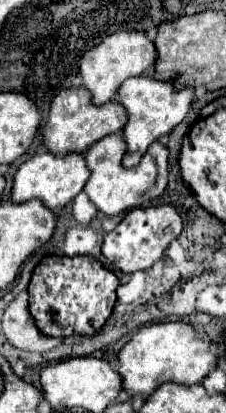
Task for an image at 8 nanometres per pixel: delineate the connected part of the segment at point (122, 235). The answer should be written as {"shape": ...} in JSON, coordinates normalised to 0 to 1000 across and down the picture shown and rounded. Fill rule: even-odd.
{"shape":[[[708,496],[708,501],[611,501],[593,511],[566,511],[558,525],[531,535],[531,545],[460,569],[451,588],[451,617],[531,656],[549,661],[602,661],[673,646],[690,632],[717,627],[743,593],[788,579],[805,559],[805,525],[761,496]]]}

